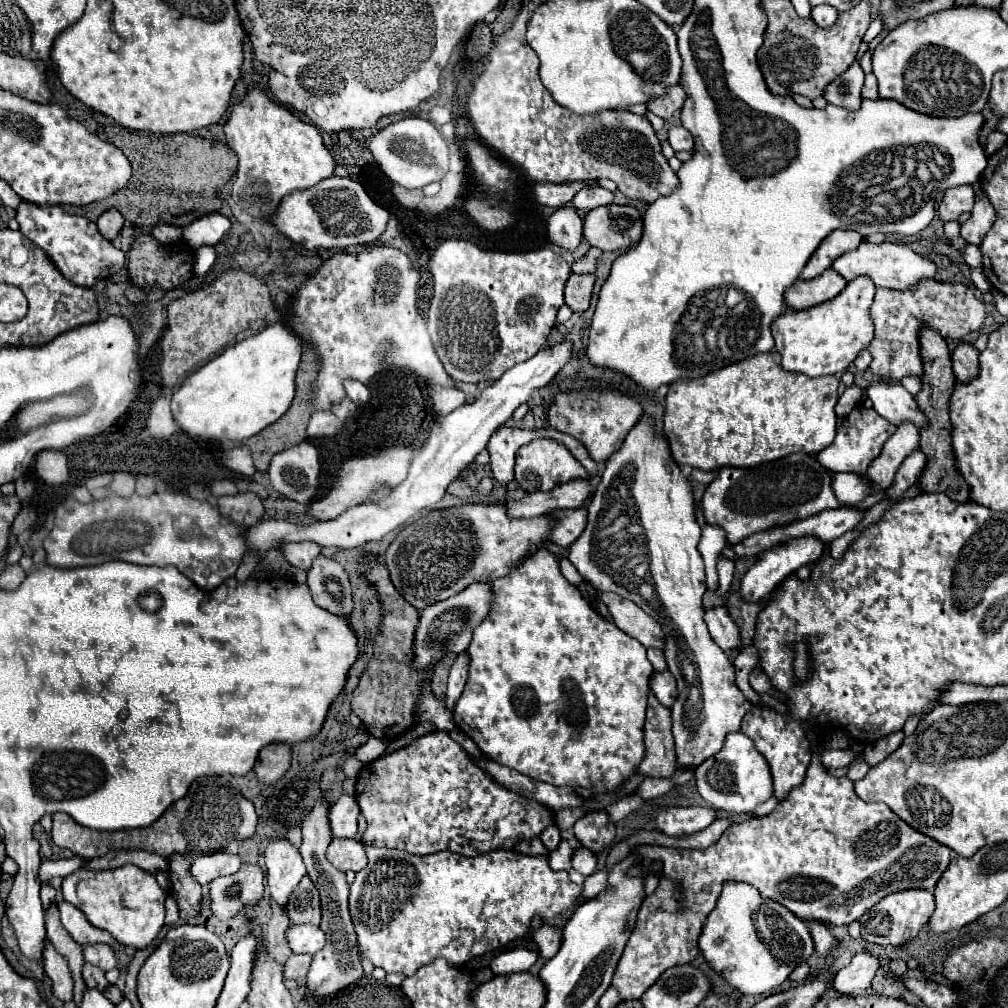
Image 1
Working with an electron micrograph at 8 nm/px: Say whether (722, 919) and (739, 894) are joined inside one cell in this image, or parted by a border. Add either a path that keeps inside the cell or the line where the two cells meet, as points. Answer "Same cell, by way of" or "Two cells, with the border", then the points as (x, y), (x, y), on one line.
Same cell, by way of (731, 907)

